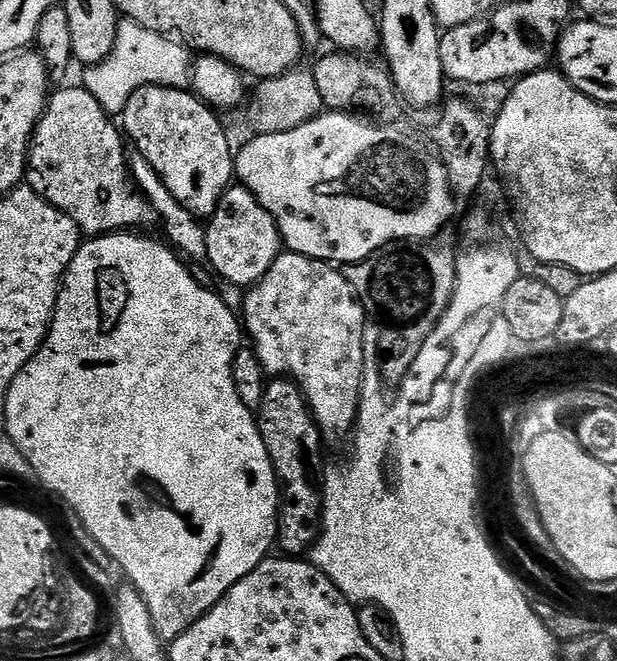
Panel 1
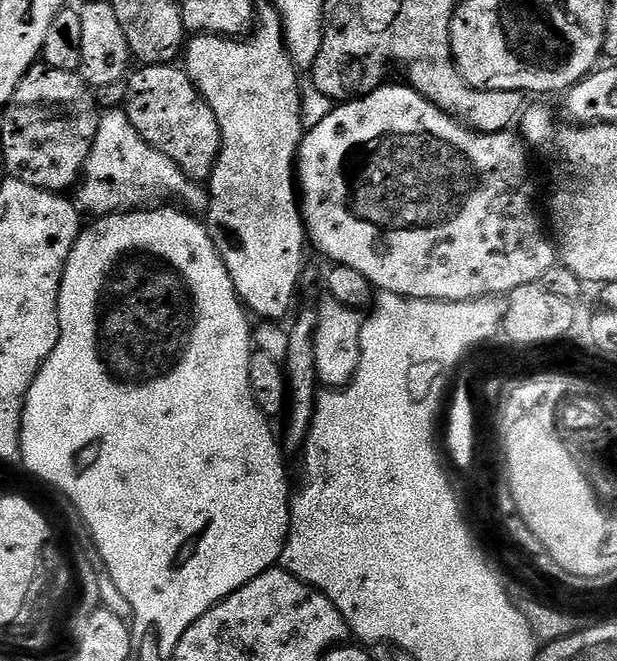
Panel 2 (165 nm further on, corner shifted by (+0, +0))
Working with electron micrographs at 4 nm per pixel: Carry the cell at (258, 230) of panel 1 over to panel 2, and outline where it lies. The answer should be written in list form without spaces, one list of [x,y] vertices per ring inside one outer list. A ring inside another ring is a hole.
[[[275,3],[260,4],[256,9],[254,27],[250,34],[243,38],[229,38],[226,36],[213,36],[211,34],[196,34],[187,41],[186,51],[183,53],[183,67],[192,79],[192,85],[200,91],[200,97],[214,110],[214,118],[218,118],[220,127],[220,157],[216,159],[216,165],[212,171],[211,180],[206,187],[210,193],[208,211],[206,213],[206,227],[212,236],[214,246],[230,274],[230,282],[234,282],[234,290],[240,295],[240,302],[253,317],[265,316],[268,320],[280,320],[288,311],[293,311],[292,303],[296,300],[296,287],[300,284],[300,263],[304,260],[304,244],[306,248],[306,233],[304,231],[304,217],[300,210],[298,199],[298,177],[296,174],[296,155],[300,153],[300,142],[306,131],[300,113],[300,85],[301,73],[297,72],[294,62],[288,53],[288,47],[284,45],[284,27],[280,11]]]

